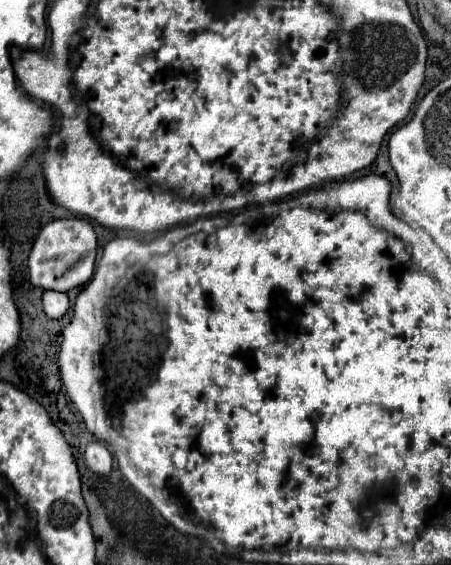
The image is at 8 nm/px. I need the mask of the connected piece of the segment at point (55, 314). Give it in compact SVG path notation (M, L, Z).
M44 291L42 299L44 299L44 313L52 319L60 319L70 307L68 295L60 291Z

